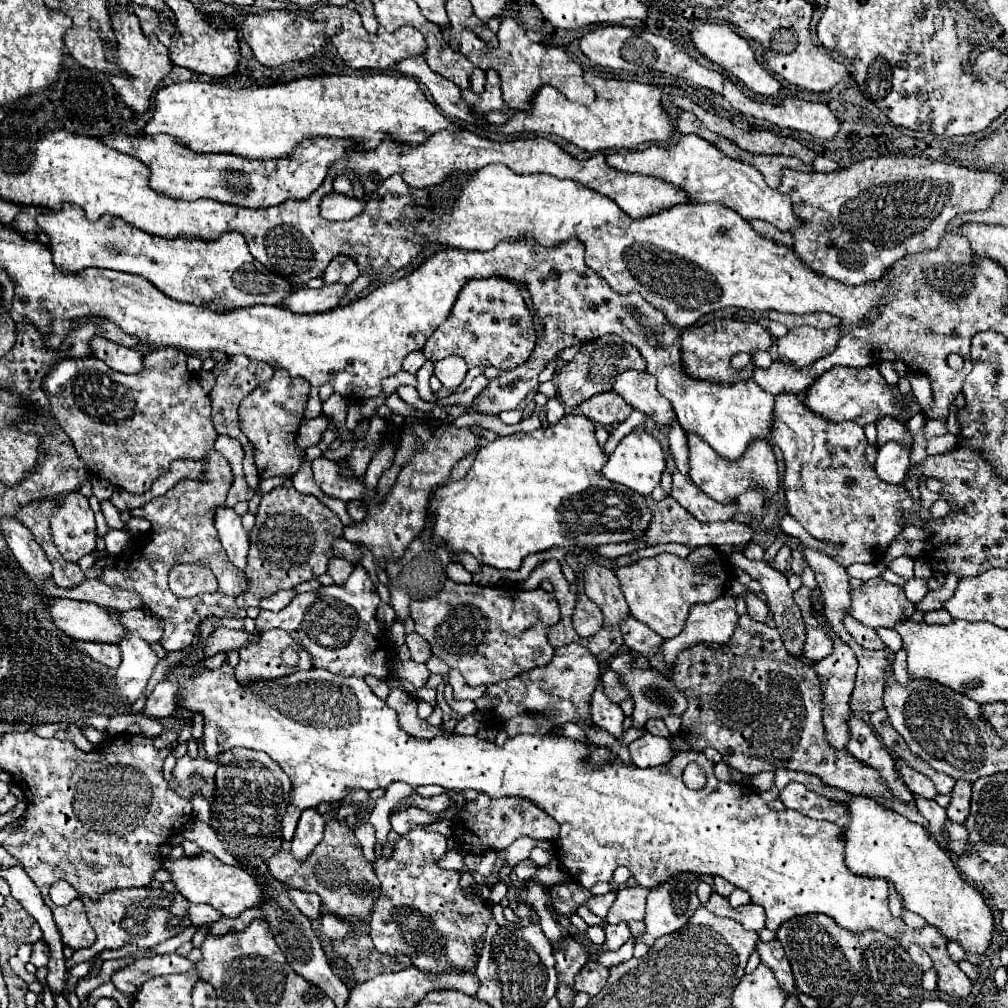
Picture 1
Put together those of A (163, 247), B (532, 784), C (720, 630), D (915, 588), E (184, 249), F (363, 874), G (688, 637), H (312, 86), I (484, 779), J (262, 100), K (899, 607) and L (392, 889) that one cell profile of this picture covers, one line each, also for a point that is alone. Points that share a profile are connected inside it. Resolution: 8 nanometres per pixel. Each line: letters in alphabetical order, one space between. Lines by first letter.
A E
B I
C G
D
F
H J
K
L

